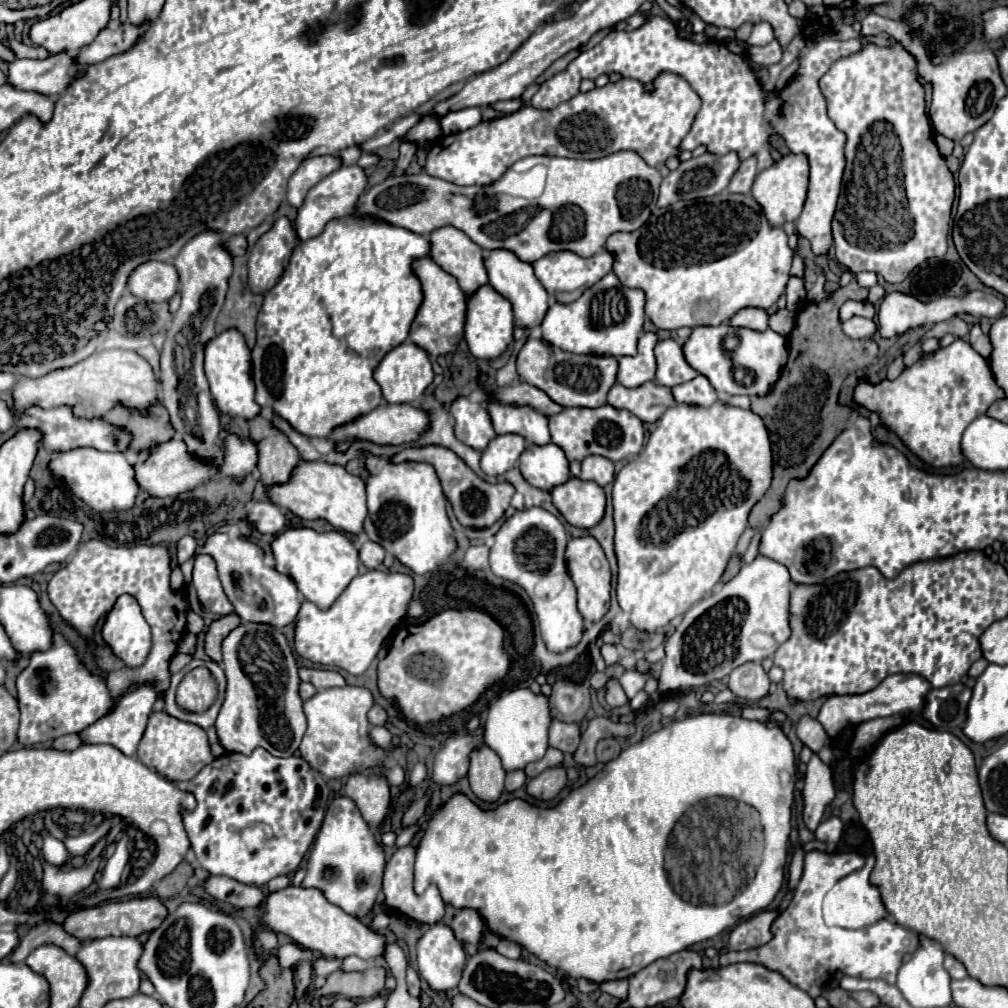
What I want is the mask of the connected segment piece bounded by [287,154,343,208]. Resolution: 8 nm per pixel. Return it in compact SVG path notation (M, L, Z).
M327 154L327 156L313 156L303 160L299 170L291 176L289 180L289 190L287 190L287 202L295 208L299 208L305 200L305 194L309 192L311 186L315 186L321 178L329 176L331 172L339 170L343 166L341 158L337 154Z

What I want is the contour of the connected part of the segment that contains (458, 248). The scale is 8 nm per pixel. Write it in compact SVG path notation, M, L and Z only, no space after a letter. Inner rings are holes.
M443 226L437 228L435 232L429 234L429 244L431 244L431 258L451 276L457 278L461 290L465 294L473 294L479 286L487 284L487 270L483 266L483 248L479 248L465 232L461 232L455 226Z

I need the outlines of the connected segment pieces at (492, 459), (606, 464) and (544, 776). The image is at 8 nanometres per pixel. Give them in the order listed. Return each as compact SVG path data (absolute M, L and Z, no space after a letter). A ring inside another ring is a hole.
M499 434L483 450L481 468L489 476L503 474L517 464L519 454L525 450L525 440L519 434Z
M587 456L581 462L581 480L593 480L599 486L605 486L613 480L615 470L613 462L605 456Z
M563 766L547 768L527 784L527 792L541 800L551 800L567 784L567 770Z

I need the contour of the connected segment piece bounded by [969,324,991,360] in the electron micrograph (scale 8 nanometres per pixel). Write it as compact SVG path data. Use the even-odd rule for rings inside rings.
M973 324L973 328L971 328L971 346L987 360L989 358L989 354L991 354L991 344L989 344L989 340L987 340L987 334L983 334L981 332L981 326L979 324Z

